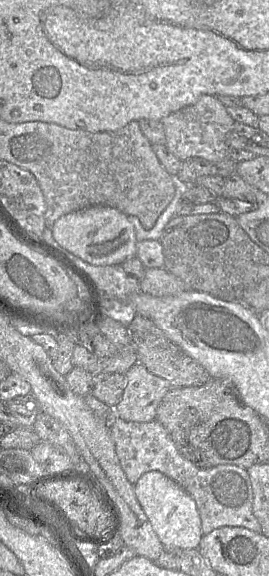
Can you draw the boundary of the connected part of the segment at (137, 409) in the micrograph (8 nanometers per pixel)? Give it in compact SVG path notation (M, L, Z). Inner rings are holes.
M137 362L125 374L126 386L120 402L113 409L113 417L130 422L150 422L155 420L156 412L163 397L172 388L171 384L152 373L144 365Z

